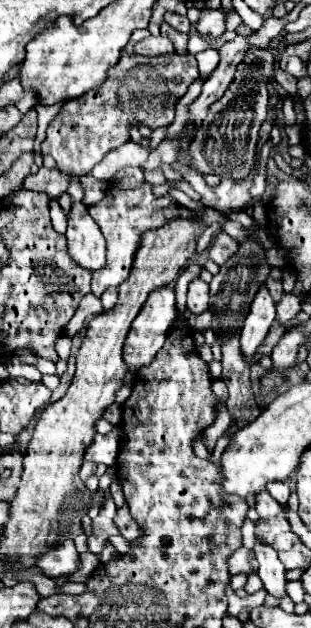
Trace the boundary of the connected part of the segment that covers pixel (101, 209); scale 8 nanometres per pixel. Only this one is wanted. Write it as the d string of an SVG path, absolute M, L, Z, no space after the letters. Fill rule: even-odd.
M142 184L138 188L116 188L116 186L110 186L106 190L106 196L98 202L98 204L92 204L88 208L90 216L94 218L94 222L100 226L104 238L106 238L106 244L108 244L108 254L106 254L106 266L102 270L96 270L92 272L92 294L96 298L100 298L100 294L108 288L108 286L118 286L124 282L124 278L128 276L130 272L130 266L132 266L132 258L134 258L134 252L140 244L140 234L150 230L150 228L158 228L162 226L164 222L172 220L172 218L190 218L190 212L176 202L172 200L168 194L166 196L160 196L156 198L152 194L152 186L150 184Z

